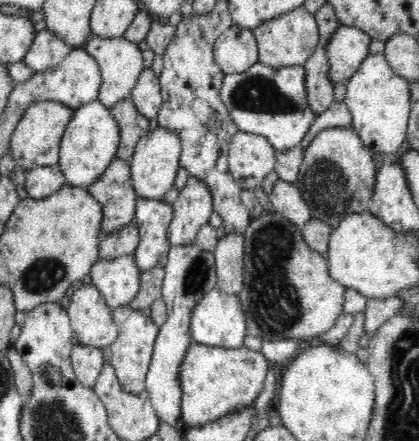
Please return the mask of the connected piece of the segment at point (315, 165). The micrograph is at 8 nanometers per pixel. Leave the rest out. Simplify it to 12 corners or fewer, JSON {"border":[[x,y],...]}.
{"border":[[352,126],[318,132],[297,183],[332,228],[361,214],[377,166]]}

